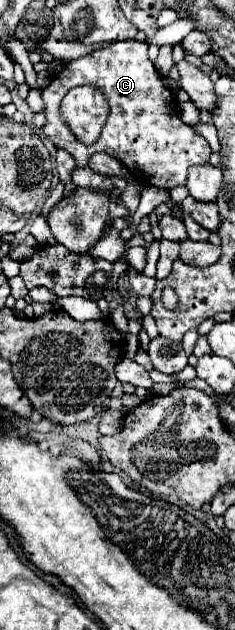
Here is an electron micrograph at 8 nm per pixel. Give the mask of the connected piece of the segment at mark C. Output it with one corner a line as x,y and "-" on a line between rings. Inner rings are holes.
126,40
110,44
106,48
94,50
88,56
68,62
60,74
52,76
50,86
42,90
42,98
46,104
48,124
40,128
40,132
56,146
68,150
76,158
78,166
86,166
92,154
106,152
118,158
140,184
170,190
174,186
186,184
186,172
190,166
206,164
210,158
212,150
208,142
198,136
192,126
180,120
176,100
172,92
162,86
162,78
152,66
152,60
148,58
148,44
144,42
-
78,84
100,86
112,106
112,114
92,146
82,146
82,142
76,140
59,111
64,94

